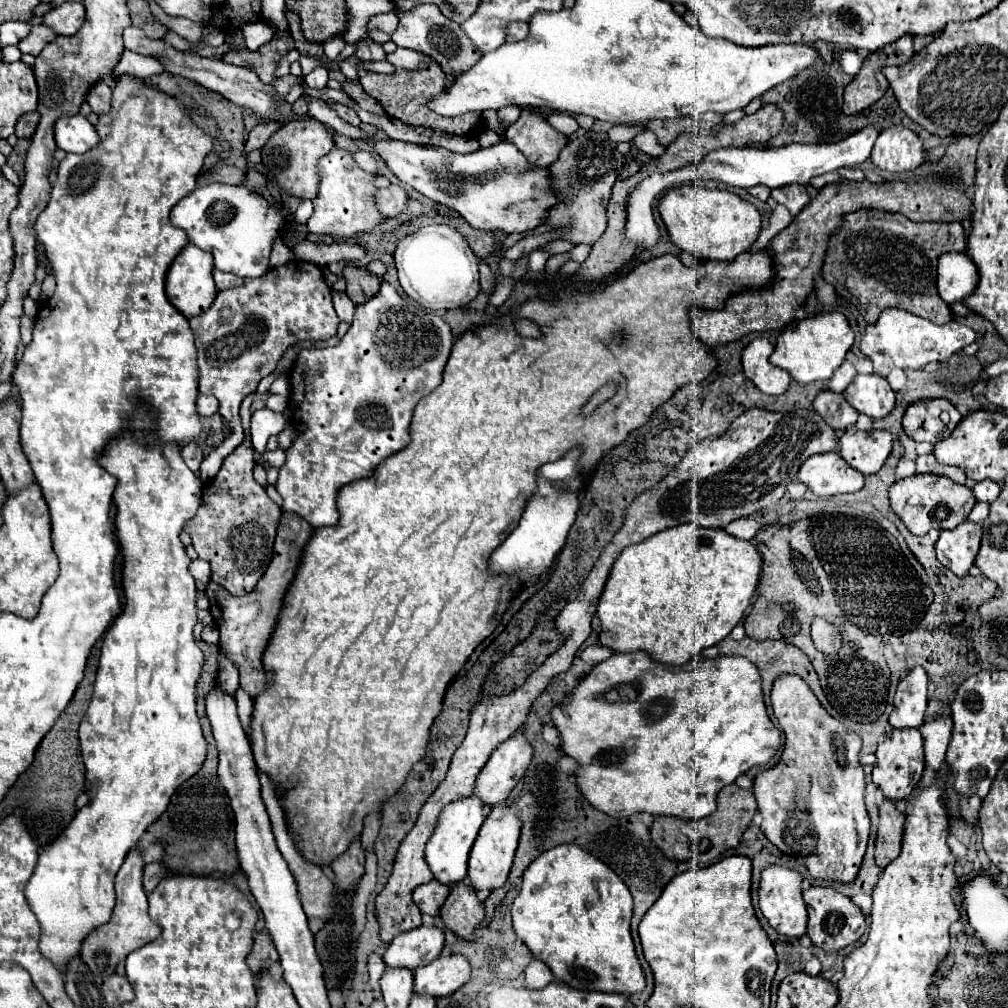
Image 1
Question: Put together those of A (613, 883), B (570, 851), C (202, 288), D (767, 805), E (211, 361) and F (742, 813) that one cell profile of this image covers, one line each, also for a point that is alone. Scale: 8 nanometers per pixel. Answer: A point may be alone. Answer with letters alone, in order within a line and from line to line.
A B
C
D
E
F

